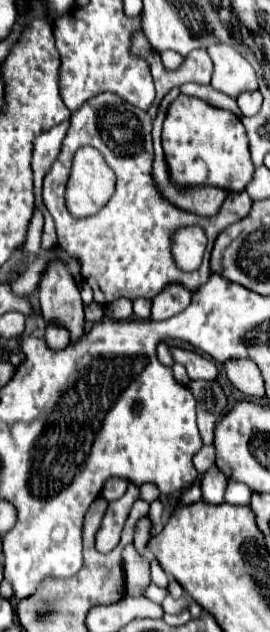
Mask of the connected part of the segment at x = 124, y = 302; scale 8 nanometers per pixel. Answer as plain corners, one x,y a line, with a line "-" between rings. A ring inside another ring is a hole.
119,298
112,304
104,306
104,315
114,320
125,320
133,315
132,301
127,298

